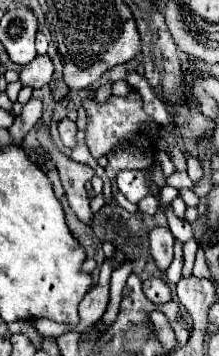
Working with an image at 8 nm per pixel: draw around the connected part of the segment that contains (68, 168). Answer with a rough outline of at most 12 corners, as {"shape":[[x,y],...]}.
{"shape":[[46,129],[38,141],[56,165],[70,209],[90,225],[94,215],[86,185],[92,167],[76,163],[54,147]]}

